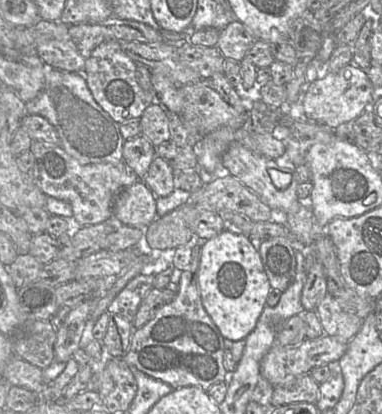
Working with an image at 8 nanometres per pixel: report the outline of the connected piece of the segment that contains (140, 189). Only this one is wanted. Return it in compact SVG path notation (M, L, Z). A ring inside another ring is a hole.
M138 180L117 196L114 201L112 216L124 225L137 227L146 233L146 228L157 217L155 196L142 180Z

